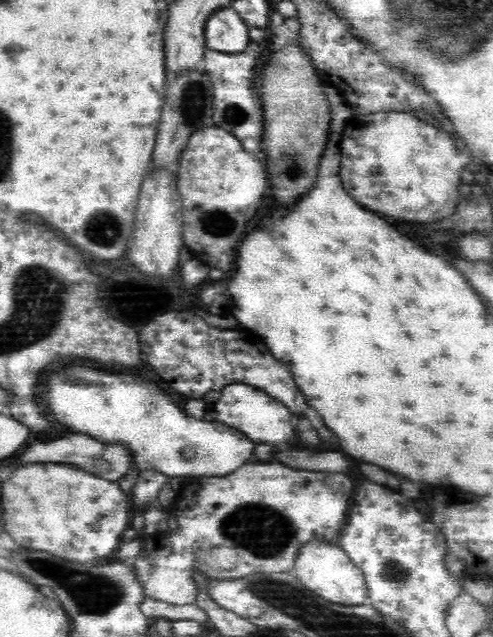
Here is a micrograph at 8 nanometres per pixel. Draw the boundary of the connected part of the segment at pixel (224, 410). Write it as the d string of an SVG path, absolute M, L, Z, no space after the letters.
M238 382L221 389L220 397L210 403L209 417L215 424L239 430L255 443L264 442L285 446L293 442L293 436L297 432L295 425L289 420L289 418L294 418L293 414L282 402L270 397L261 389L249 384L238 384Z

